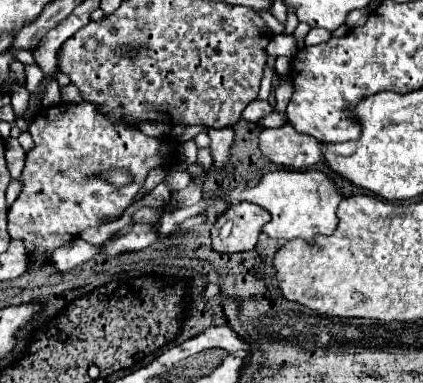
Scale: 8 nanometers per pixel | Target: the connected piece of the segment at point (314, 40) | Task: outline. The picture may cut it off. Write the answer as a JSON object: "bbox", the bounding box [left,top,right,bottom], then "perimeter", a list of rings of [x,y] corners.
{"bbox":[305,28,331,46],"perimeter":[[[315,28],[315,30],[311,30],[311,32],[307,34],[307,38],[305,38],[305,46],[313,46],[313,44],[321,44],[321,42],[327,42],[329,38],[331,38],[331,32]]]}

